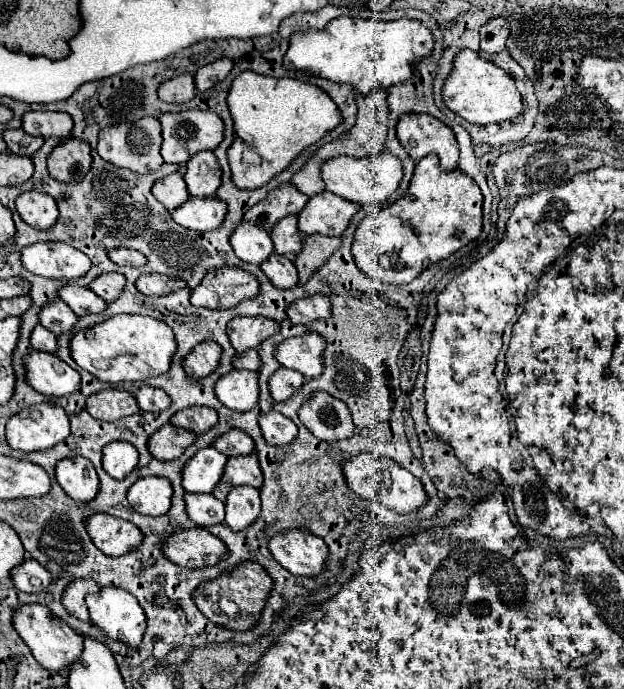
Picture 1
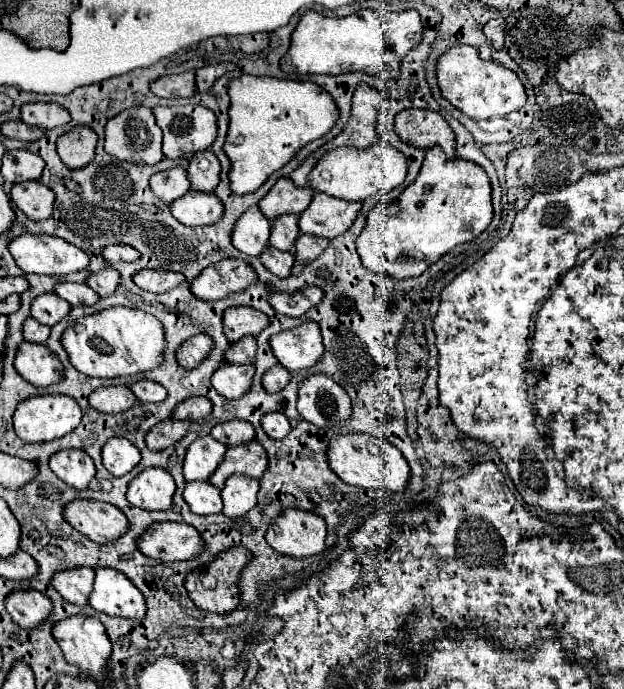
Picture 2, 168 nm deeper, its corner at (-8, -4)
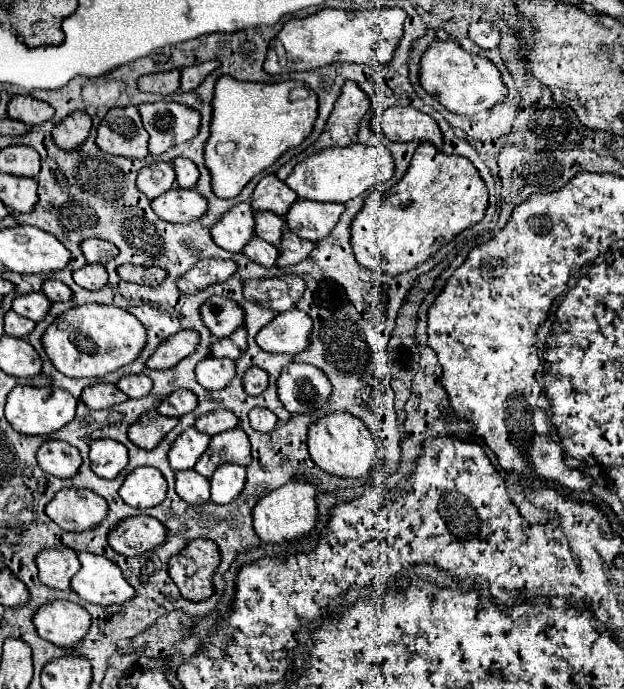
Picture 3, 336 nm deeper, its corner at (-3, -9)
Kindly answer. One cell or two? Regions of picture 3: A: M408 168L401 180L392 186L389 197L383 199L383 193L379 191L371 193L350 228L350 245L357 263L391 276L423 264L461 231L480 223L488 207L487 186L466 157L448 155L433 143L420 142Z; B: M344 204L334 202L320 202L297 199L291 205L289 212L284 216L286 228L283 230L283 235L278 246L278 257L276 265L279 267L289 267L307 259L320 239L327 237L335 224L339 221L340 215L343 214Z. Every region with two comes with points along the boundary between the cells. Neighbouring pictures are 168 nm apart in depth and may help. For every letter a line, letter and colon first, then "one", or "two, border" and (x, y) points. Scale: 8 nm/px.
A: one
B: two, border (286, 228), (301, 238), (306, 238), (314, 243)

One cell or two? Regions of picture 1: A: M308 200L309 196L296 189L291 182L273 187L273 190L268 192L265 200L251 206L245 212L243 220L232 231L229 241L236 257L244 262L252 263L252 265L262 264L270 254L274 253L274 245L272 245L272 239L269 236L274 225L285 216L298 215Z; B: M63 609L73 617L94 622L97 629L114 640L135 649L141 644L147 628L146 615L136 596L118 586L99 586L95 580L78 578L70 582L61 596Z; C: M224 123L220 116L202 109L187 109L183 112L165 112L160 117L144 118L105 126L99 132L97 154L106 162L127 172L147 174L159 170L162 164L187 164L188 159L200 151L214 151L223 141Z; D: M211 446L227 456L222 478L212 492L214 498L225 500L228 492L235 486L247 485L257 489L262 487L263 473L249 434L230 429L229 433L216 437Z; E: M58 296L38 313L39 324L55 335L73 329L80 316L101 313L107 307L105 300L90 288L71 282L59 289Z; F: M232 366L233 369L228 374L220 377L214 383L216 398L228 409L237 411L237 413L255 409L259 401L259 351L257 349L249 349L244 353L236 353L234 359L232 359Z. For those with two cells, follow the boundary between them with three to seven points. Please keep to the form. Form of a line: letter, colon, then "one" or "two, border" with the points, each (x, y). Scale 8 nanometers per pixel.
A: two, border (243, 220), (251, 221), (269, 232)
B: two, border (100, 586), (94, 593), (89, 593), (84, 598), (91, 620)
C: two, border (158, 119), (162, 139), (159, 152), (164, 162)
D: two, border (254, 452), (240, 455), (227, 457)
E: two, border (59, 296), (69, 307), (79, 316)
F: two, border (233, 368), (251, 369), (257, 372)

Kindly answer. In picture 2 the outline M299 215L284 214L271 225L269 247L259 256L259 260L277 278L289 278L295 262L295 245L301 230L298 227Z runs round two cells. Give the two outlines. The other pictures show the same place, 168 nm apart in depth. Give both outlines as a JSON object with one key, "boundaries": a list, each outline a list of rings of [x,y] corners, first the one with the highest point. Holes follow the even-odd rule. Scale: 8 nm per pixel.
{"boundaries":[[[[284,214],[274,219],[271,225],[269,246],[281,252],[294,253],[296,240],[301,235],[298,221],[297,214]]],[[[269,246],[259,256],[259,260],[277,278],[289,278],[292,275],[292,267],[294,267],[295,255],[291,252],[281,252]]]]}

